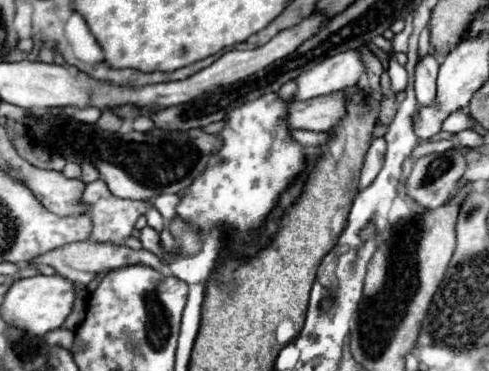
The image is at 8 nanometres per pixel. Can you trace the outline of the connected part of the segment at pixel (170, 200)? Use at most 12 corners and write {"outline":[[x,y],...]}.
{"outline":[[160,194],[154,200],[158,212],[170,222],[180,194]]}

